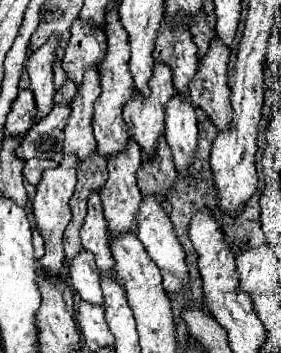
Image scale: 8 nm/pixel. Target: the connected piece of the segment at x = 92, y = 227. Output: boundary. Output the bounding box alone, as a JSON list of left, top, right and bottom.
[80,192,114,272]

